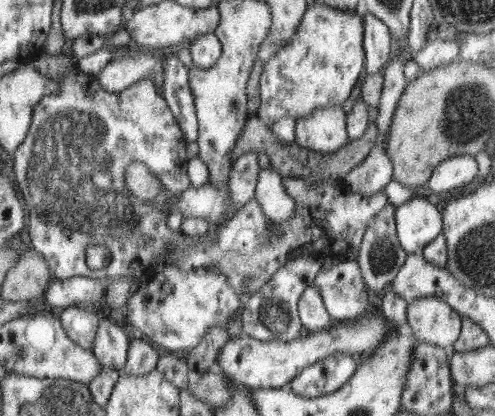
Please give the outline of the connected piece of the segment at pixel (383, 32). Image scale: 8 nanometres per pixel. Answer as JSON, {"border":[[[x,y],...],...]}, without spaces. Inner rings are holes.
{"border":[[[366,12],[364,14],[364,48],[366,48],[366,74],[372,76],[380,72],[392,59],[393,45],[387,24],[379,17]]]}

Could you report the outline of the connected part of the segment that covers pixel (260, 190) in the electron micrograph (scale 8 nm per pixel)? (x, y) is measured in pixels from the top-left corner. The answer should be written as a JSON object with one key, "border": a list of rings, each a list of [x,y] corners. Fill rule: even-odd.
{"border":[[[272,166],[259,170],[259,182],[255,199],[262,205],[263,214],[272,222],[286,222],[293,219],[296,211],[294,196],[284,190],[282,176]]]}

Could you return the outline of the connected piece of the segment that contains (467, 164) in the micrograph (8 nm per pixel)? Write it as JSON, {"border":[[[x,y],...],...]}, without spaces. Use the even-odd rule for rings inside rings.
{"border":[[[454,155],[444,160],[432,172],[427,180],[428,186],[433,192],[443,194],[452,188],[460,188],[470,184],[478,174],[478,163],[472,155]]]}

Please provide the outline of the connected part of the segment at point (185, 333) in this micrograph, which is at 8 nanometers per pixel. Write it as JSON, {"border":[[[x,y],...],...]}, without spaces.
{"border":[[[171,268],[153,274],[152,281],[143,285],[124,304],[125,320],[129,321],[134,328],[138,328],[152,344],[158,345],[158,349],[165,352],[188,352],[204,340],[212,328],[224,328],[228,331],[232,316],[236,316],[242,306],[240,292],[232,289],[228,276],[216,275],[212,271],[197,270],[196,272],[184,272],[184,268]]]}

